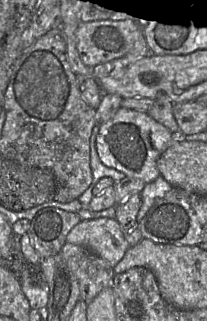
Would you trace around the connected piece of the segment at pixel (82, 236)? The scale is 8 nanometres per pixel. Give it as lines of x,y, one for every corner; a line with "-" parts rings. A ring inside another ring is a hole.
116,218
83,220
66,238
70,244
86,247
112,268
124,257
129,245

